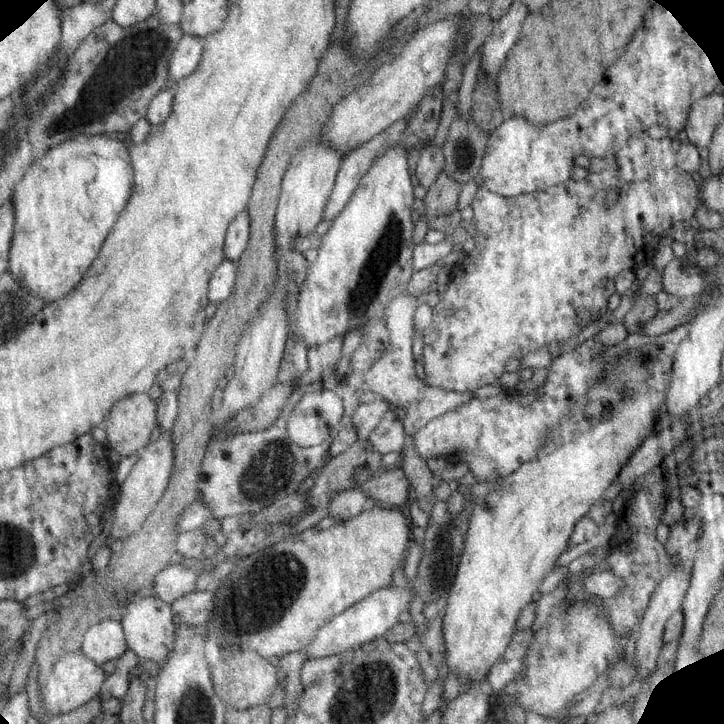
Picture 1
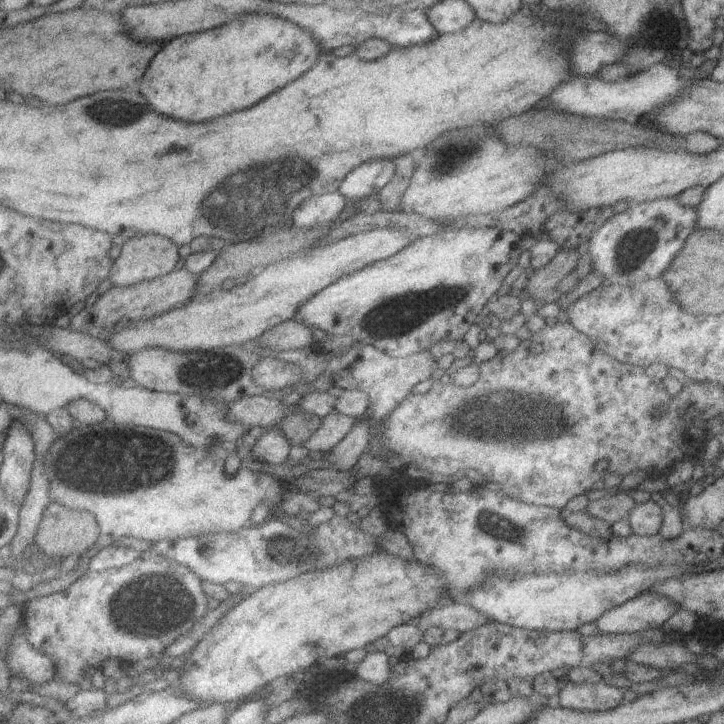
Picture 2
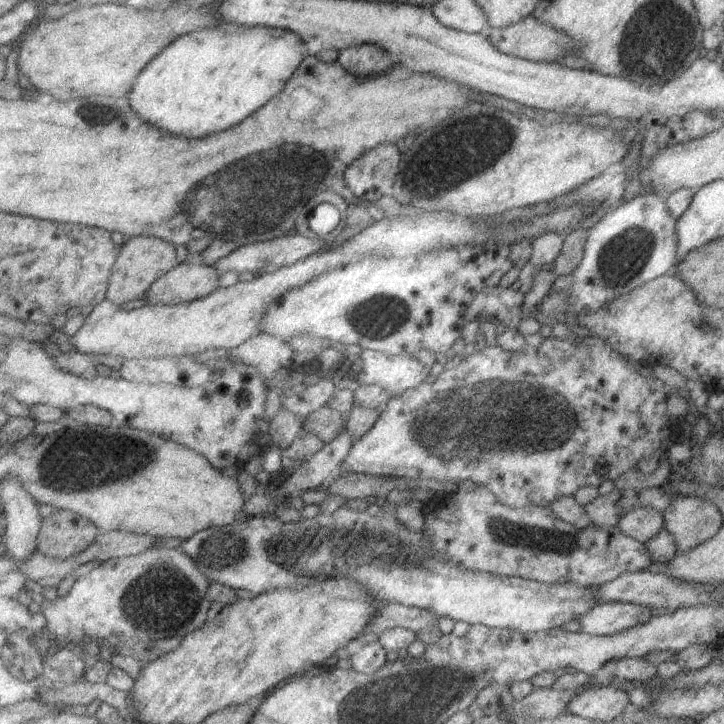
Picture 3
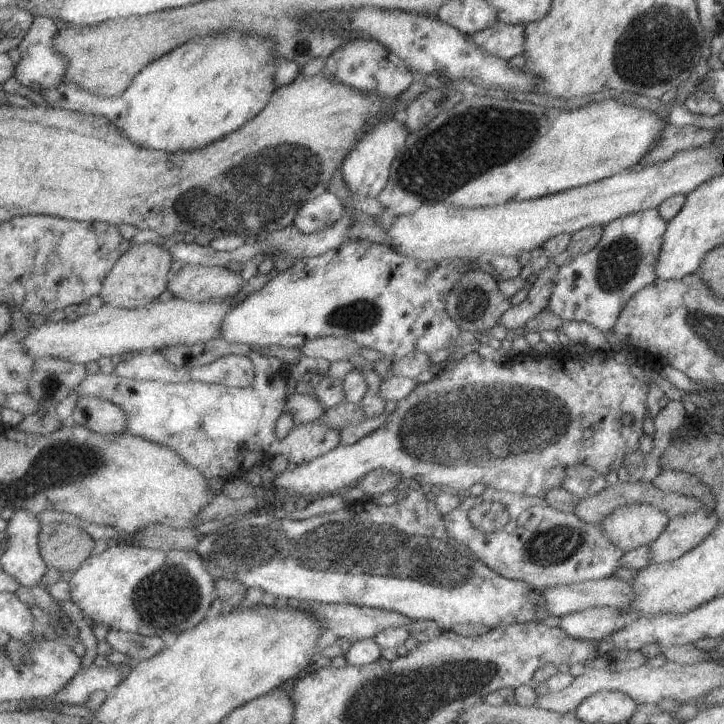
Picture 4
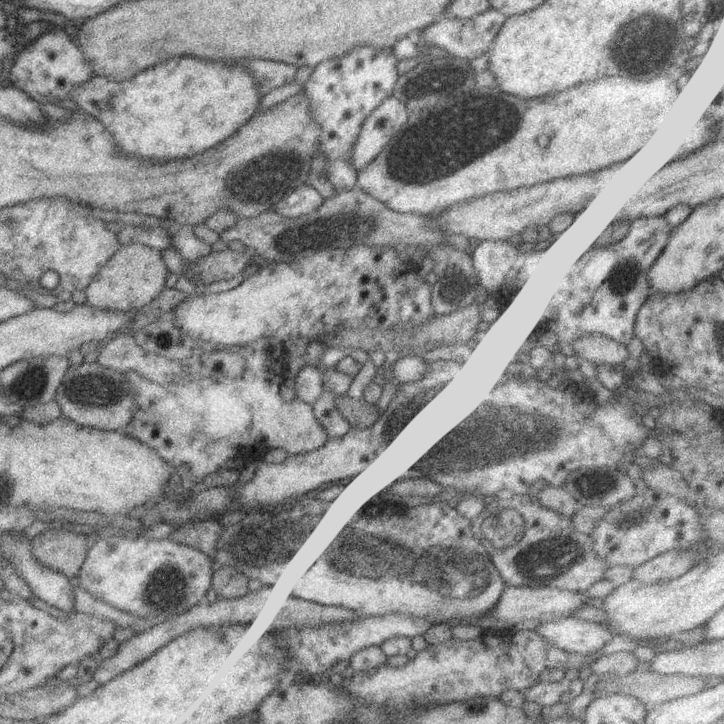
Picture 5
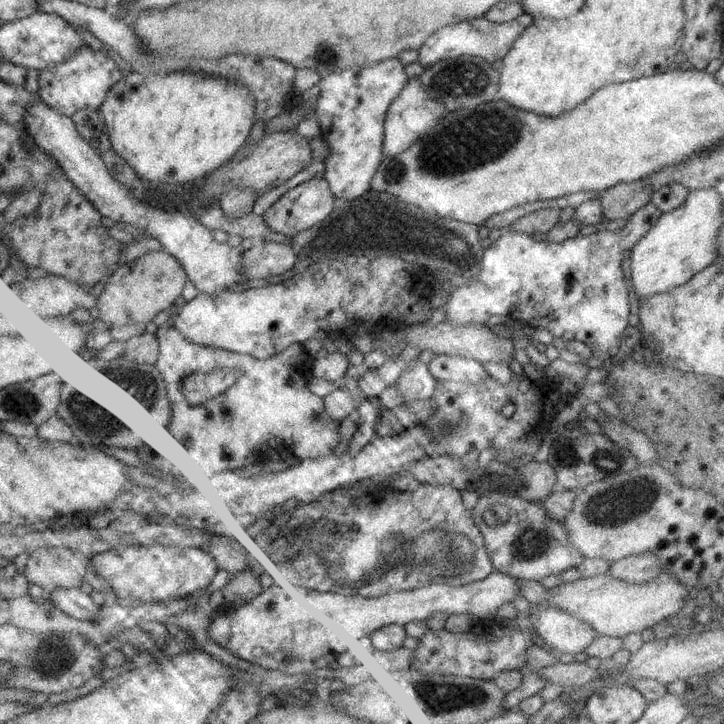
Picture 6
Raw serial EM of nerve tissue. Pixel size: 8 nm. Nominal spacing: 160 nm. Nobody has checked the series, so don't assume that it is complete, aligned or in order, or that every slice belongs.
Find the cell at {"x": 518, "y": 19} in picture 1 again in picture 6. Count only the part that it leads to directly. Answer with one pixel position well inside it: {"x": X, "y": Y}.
{"x": 577, "y": 289}

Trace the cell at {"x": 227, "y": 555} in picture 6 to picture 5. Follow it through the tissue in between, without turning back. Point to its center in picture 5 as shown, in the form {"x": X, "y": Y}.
{"x": 204, "y": 537}

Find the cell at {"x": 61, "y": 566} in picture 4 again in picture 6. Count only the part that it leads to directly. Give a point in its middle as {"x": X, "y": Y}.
{"x": 52, "y": 569}

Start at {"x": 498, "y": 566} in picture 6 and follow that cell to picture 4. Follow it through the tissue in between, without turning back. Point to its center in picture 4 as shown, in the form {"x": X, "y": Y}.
{"x": 545, "y": 548}

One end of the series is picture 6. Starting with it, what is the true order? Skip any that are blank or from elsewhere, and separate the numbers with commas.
6, 5, 4, 3, 2, 1

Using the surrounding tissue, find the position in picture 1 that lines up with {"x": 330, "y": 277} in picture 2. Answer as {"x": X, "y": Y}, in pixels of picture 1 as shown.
{"x": 281, "y": 320}

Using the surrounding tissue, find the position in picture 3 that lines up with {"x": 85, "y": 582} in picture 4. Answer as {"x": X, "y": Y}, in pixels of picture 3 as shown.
{"x": 85, "y": 582}

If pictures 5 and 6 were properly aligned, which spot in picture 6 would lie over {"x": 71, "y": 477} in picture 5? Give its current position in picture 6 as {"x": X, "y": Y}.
{"x": 72, "y": 494}

